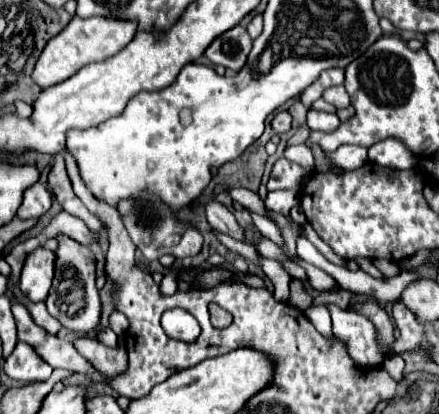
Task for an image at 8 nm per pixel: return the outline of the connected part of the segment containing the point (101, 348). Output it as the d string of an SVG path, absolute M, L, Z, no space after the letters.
M89 336L75 340L73 346L87 362L91 362L95 370L99 370L99 374L105 376L105 382L111 382L115 376L127 370L127 350L123 346L107 348L105 344Z

